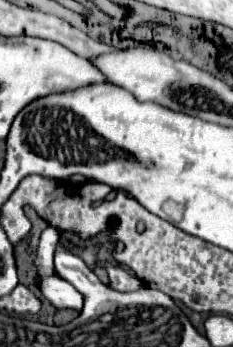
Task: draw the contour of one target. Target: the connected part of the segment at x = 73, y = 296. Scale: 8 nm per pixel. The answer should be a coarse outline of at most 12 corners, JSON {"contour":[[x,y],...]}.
{"contour":[[58,276],[40,280],[42,294],[56,308],[82,310],[80,292]]}

